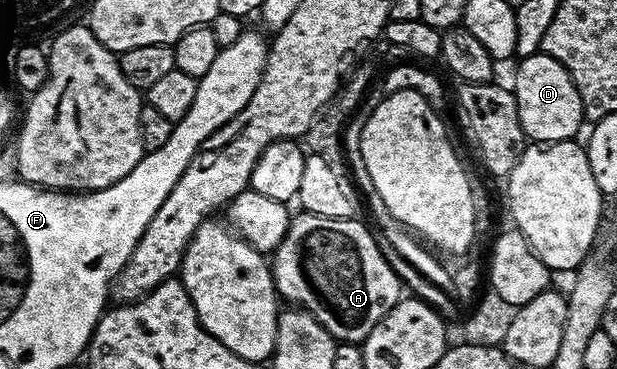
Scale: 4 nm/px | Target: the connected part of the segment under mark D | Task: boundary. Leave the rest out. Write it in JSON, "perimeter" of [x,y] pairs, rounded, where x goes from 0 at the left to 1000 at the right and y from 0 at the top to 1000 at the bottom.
{"perimeter":[[[875,136],[864,152],[844,154],[838,171],[830,247],[843,309],[843,341],[853,371],[875,390],[932,377],[938,366],[937,344],[947,336],[947,317],[940,255],[934,255],[934,233],[921,190],[914,190],[901,157],[883,152]]]}

